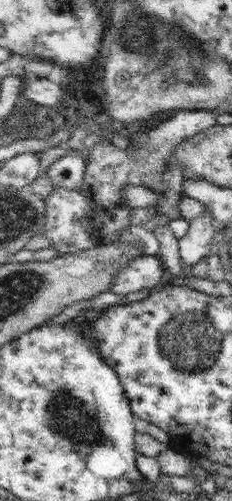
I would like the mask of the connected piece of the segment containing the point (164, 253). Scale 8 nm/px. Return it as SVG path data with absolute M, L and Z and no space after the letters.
M169 224L155 228L153 236L155 236L155 238L159 240L159 244L161 244L161 252L159 252L157 256L163 260L165 268L171 272L171 276L173 276L173 278L181 278L183 284L189 286L189 288L195 288L197 278L189 272L189 268L185 268L183 258L181 258L179 240L175 238L173 230L169 228Z

